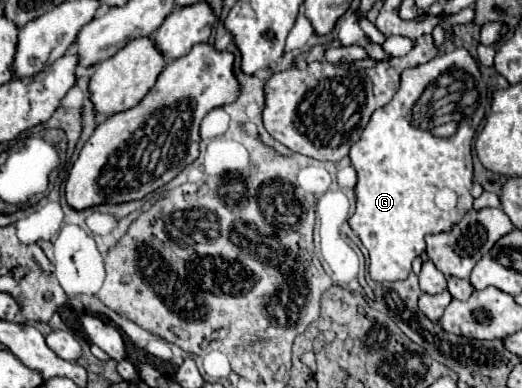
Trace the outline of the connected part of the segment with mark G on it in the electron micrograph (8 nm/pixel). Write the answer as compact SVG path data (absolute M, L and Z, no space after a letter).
M454 48L426 64L404 70L394 98L372 114L358 144L350 148L358 182L354 188L356 210L348 222L370 254L368 272L374 282L406 280L412 272L412 260L426 250L424 236L450 232L472 210L472 138L486 114L486 102L486 84L476 60L466 48Z

